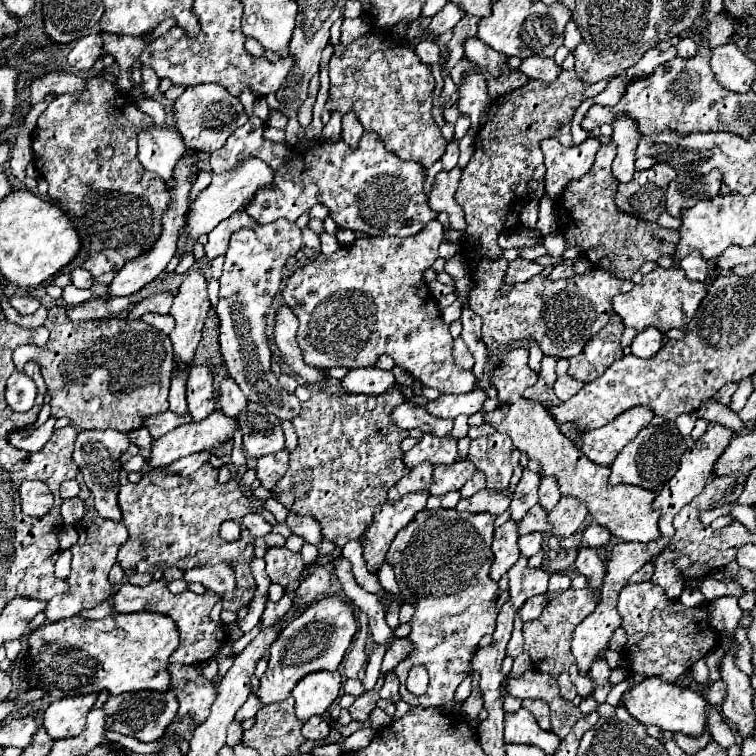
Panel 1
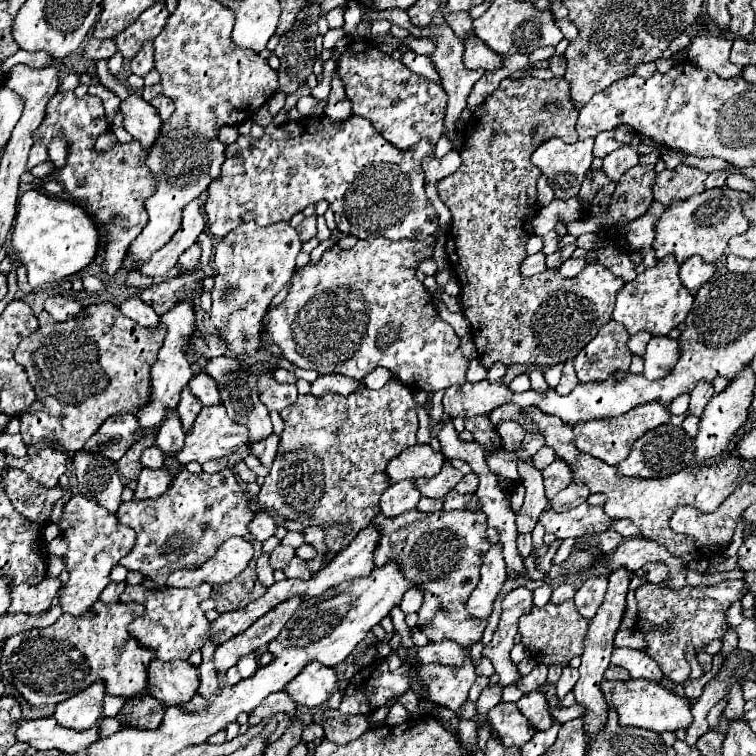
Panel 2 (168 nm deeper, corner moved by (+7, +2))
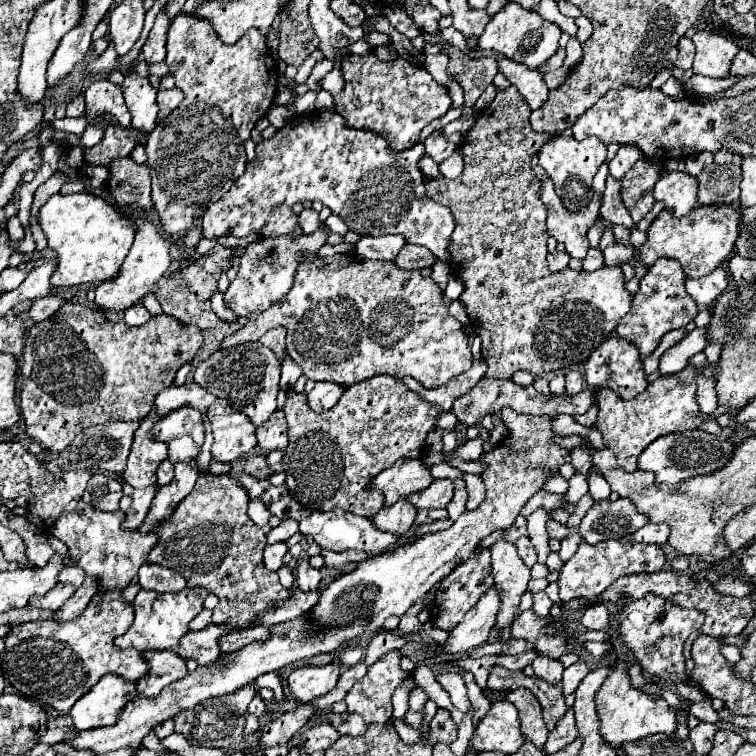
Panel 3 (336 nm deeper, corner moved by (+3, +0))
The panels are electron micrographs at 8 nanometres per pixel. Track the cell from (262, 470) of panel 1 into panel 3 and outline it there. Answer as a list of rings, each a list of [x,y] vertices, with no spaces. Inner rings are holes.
[[[275,412],[269,422],[257,428],[257,446],[265,452],[271,450],[285,450],[287,446],[287,422],[283,412]]]

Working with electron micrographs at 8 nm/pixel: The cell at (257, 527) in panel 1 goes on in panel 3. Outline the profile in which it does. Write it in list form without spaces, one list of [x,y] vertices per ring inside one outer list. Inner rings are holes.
[[[281,520],[279,526],[271,528],[271,532],[267,534],[267,542],[275,544],[275,542],[283,542],[289,536],[293,536],[297,532],[297,522],[295,520]]]

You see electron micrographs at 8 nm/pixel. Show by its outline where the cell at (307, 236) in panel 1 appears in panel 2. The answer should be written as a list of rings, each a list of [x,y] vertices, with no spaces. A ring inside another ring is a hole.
[[[317,214],[305,218],[305,220],[297,226],[297,232],[299,232],[299,236],[301,236],[303,242],[307,242],[309,238],[315,236],[315,226],[317,226]]]

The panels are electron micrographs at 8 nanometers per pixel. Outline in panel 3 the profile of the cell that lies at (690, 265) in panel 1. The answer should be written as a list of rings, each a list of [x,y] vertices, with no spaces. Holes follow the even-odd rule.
[[[715,268],[711,274],[701,278],[687,278],[685,282],[689,296],[703,306],[711,306],[715,298],[725,290],[727,286],[727,274],[723,268]]]

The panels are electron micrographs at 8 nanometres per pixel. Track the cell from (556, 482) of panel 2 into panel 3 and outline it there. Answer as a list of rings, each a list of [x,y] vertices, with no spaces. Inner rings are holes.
[[[575,448],[571,450],[571,466],[575,468],[577,474],[587,474],[591,470],[591,458],[585,448]]]

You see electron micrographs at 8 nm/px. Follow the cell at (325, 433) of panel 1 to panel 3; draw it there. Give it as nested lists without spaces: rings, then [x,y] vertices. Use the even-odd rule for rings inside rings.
[[[375,376],[365,382],[353,384],[345,390],[341,400],[327,412],[317,414],[309,410],[307,394],[287,390],[285,400],[285,418],[289,426],[289,446],[283,456],[283,472],[287,476],[285,486],[291,496],[309,510],[349,510],[355,516],[375,516],[383,506],[385,498],[377,490],[369,490],[369,482],[381,470],[393,466],[401,458],[419,458],[425,448],[425,436],[435,426],[435,418],[441,408],[425,402],[421,396],[411,392],[399,378],[393,376]]]

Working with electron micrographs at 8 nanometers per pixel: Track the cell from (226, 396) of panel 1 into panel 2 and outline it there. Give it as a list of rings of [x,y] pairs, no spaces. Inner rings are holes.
[[[199,372],[195,374],[191,380],[189,380],[189,390],[191,394],[203,404],[203,406],[213,406],[221,400],[219,396],[219,390],[217,390],[217,384],[211,376]]]

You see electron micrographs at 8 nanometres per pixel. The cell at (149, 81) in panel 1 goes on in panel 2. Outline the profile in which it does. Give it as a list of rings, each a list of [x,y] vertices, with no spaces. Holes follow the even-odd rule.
[[[147,42],[139,54],[131,60],[131,72],[133,74],[139,74],[139,76],[145,76],[151,68],[153,68],[153,54],[155,54],[155,48],[153,48],[153,42]]]

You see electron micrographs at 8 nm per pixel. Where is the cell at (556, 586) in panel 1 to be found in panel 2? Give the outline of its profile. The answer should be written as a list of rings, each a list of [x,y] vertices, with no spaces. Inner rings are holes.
[[[541,586],[537,590],[533,590],[533,604],[535,606],[545,606],[549,602],[549,596],[551,596],[551,586]]]

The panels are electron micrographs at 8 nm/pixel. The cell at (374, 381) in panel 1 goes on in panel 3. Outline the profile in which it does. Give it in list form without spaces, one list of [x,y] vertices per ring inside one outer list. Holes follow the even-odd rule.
[[[317,382],[315,388],[307,394],[309,406],[315,412],[325,412],[337,404],[341,394],[345,392],[343,386],[337,386],[335,382]]]

